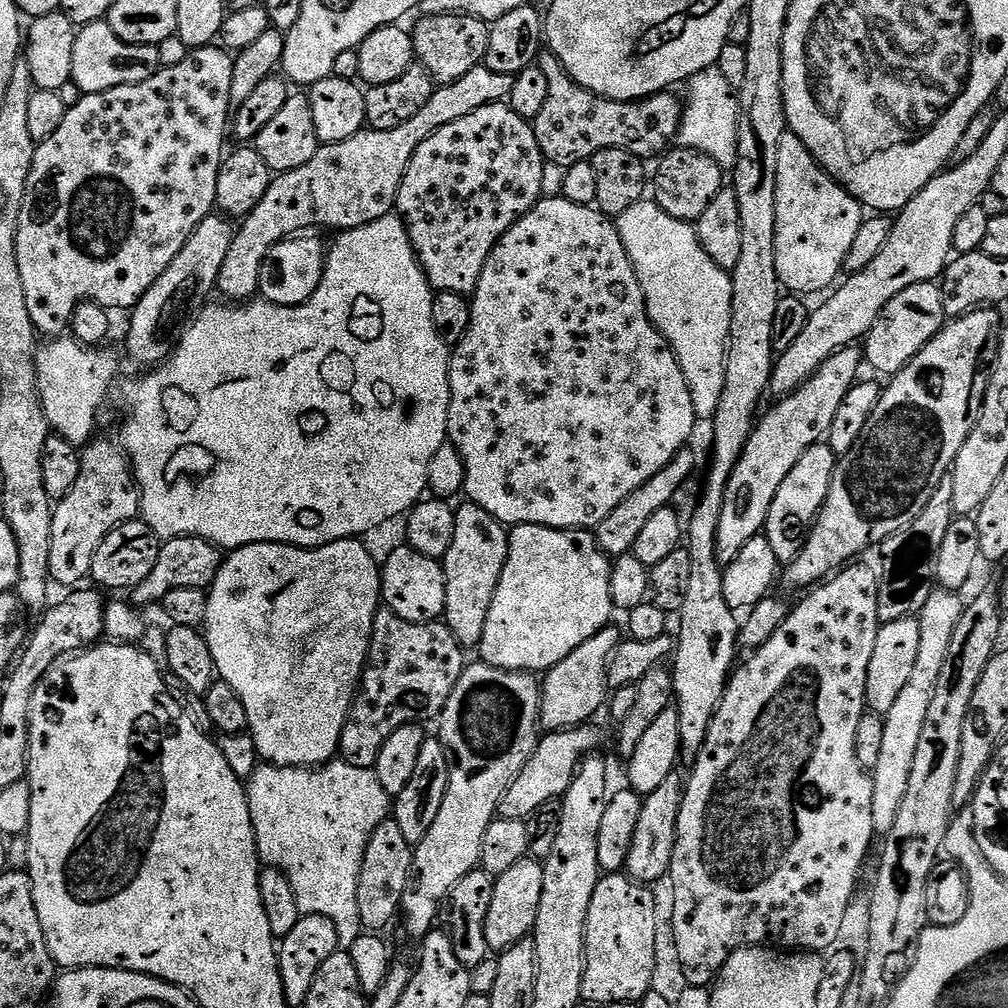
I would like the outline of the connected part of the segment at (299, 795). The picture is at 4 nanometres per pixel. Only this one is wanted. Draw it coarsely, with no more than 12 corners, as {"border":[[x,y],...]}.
{"border":[[261,763],[256,855],[301,916],[362,935],[358,874],[393,797],[371,768]]}

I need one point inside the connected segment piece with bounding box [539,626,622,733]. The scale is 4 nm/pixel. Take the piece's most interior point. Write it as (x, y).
(572, 691)

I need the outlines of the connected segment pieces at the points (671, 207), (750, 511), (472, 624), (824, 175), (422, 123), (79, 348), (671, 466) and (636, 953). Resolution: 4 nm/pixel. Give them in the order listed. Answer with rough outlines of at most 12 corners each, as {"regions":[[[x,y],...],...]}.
{"regions":[[[676,146],[650,180],[670,218],[700,220],[726,186],[710,154]],[[838,350],[757,419],[726,486],[721,565],[765,531],[778,486],[861,379]],[[482,506],[455,509],[442,561],[442,620],[479,645],[508,557],[509,529]],[[789,131],[776,269],[792,294],[841,279],[866,212]],[[483,66],[395,130],[365,127],[279,173],[233,231],[216,283],[251,301],[269,248],[395,209],[430,134],[507,101]],[[56,338],[36,354],[42,410],[83,446],[112,384],[99,347]],[[682,450],[594,530],[604,555],[629,555],[642,526],[695,468]],[[601,875],[584,927],[581,1001],[643,1001],[656,896]]]}

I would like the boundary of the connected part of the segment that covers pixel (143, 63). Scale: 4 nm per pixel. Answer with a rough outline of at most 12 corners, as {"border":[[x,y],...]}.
{"border":[[104,20],[77,31],[81,93],[146,82],[157,45],[122,42]]}

